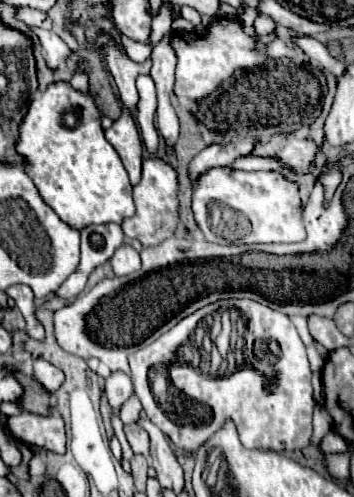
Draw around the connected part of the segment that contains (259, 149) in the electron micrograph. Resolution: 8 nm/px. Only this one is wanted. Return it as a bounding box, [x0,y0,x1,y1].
[253,136,315,172]

